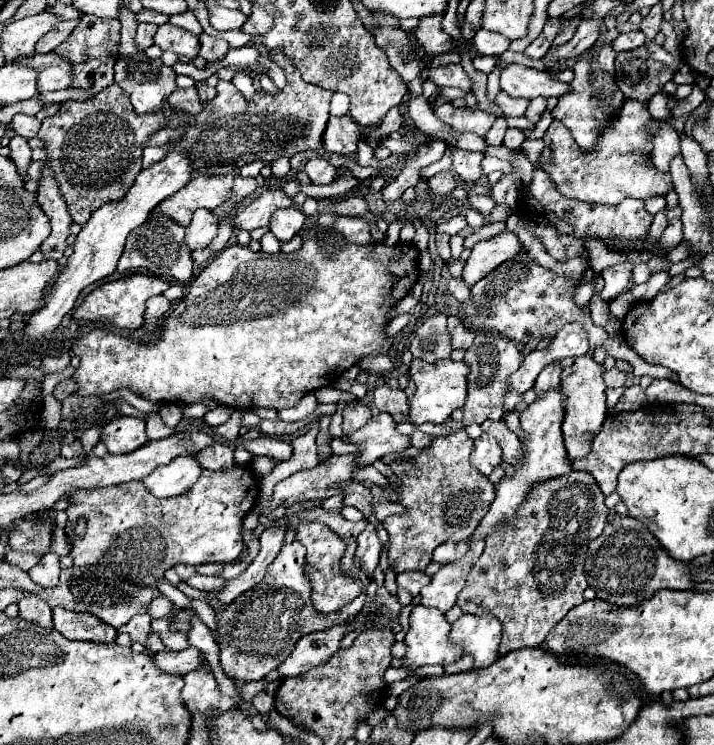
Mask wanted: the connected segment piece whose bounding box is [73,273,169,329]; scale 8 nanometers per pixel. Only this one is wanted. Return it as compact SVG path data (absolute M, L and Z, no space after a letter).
M133 273L127 277L121 277L117 281L109 281L93 289L83 303L73 311L75 319L83 321L105 321L115 327L127 327L127 329L137 329L145 323L145 301L153 295L161 295L169 287L167 281L159 277L149 277L141 273Z

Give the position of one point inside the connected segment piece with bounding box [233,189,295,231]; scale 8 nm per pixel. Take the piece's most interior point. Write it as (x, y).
(258, 214)

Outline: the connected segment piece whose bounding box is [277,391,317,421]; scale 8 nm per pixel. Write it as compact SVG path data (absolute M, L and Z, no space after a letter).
M309 391L309 393L305 393L305 395L301 397L301 401L299 401L295 407L283 409L283 411L279 411L277 415L279 415L281 421L299 421L299 419L309 417L309 415L315 411L315 407L317 407L315 393Z

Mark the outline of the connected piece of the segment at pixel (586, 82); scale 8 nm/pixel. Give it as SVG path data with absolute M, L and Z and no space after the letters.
M605 45L597 55L585 55L581 61L577 61L573 67L575 79L569 83L571 93L561 95L559 103L551 111L555 119L567 125L577 145L583 147L585 151L591 151L597 145L597 141L601 139L601 129L605 129L605 125L609 125L613 117L617 117L621 105L625 103L625 97L621 97L621 91L617 89L613 63L615 51L611 49L611 45Z

